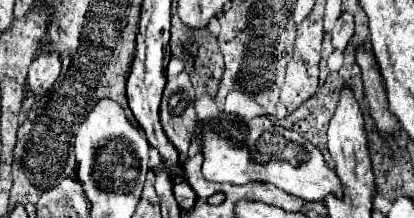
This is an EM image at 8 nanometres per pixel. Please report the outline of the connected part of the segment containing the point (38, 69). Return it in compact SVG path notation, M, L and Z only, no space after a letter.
M42 52L32 64L28 72L28 84L34 94L42 96L46 94L56 78L60 76L60 54L58 52Z

